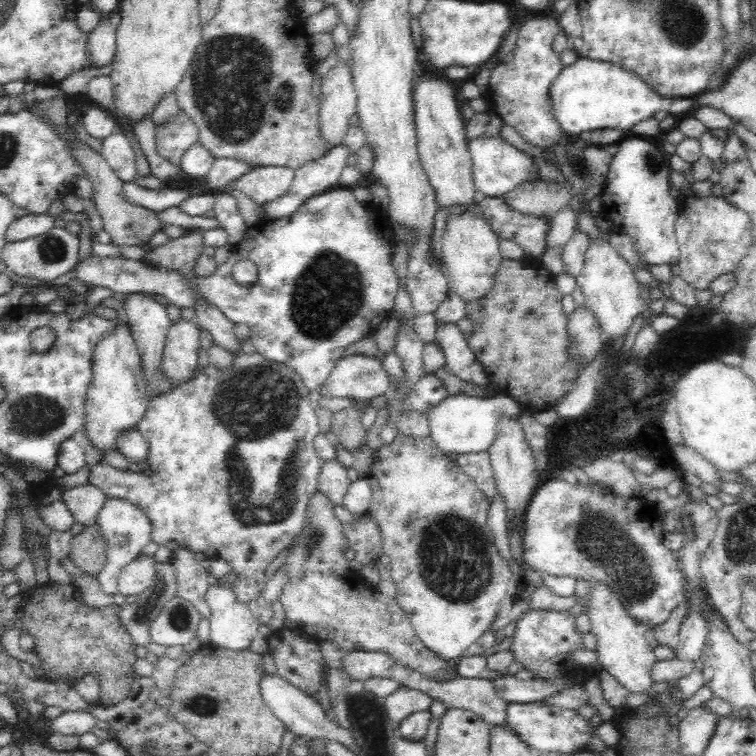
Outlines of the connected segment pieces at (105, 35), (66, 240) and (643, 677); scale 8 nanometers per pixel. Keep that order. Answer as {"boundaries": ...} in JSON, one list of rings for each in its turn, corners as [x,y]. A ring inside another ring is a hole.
{"boundaries":[[[[118,11],[103,14],[103,21],[88,33],[88,55],[92,66],[110,64],[116,56],[116,27],[122,22]]],[[[54,227],[50,232],[36,238],[7,243],[2,261],[11,274],[52,281],[62,274],[69,274],[75,268],[78,262],[78,242],[78,236],[74,236],[64,227]]],[[[592,582],[591,585],[591,594],[587,598],[590,605],[586,607],[586,613],[591,620],[591,632],[597,638],[599,664],[615,676],[630,694],[648,692],[655,684],[652,668],[658,662],[651,637],[628,615],[628,611],[620,603],[618,596],[612,593],[611,588],[599,582]]]]}

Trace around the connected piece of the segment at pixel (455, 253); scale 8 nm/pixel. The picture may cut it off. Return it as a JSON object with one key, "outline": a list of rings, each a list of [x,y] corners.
{"outline":[[[478,211],[454,212],[446,218],[446,230],[442,234],[441,249],[448,286],[466,304],[488,296],[496,282],[502,255],[498,249],[500,238]]]}

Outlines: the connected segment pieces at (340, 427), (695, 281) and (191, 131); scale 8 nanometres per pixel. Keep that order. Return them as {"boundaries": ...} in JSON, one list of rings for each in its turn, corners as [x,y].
{"boundaries":[[[[356,407],[332,414],[332,438],[342,449],[354,453],[368,442],[368,429],[360,421],[361,412]]],[[[713,194],[701,199],[694,195],[680,199],[680,214],[676,219],[675,233],[680,245],[678,260],[680,276],[696,290],[710,289],[710,284],[716,280],[716,277],[734,271],[740,259],[746,256],[752,246],[751,222],[748,214],[732,206],[723,197],[717,198]]],[[[184,113],[156,127],[156,150],[168,162],[178,165],[182,155],[199,140],[197,126]]]]}

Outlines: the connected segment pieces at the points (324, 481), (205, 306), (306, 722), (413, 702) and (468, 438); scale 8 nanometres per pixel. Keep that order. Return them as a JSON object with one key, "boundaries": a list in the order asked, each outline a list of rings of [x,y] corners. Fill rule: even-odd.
{"boundaries":[[[[335,459],[328,462],[320,471],[318,478],[319,491],[327,496],[333,505],[342,505],[344,496],[351,485],[347,469]]],[[[196,298],[196,306],[194,310],[198,316],[197,324],[200,329],[209,332],[214,345],[234,356],[238,355],[243,346],[234,335],[234,323],[224,317],[224,313],[201,298]]],[[[276,673],[264,674],[259,680],[259,689],[263,701],[267,707],[279,718],[285,727],[295,732],[296,735],[308,736],[311,739],[326,737],[330,741],[338,741],[356,751],[359,754],[358,744],[350,732],[344,730],[340,725],[334,725],[332,721],[324,715],[320,705],[316,700],[306,696],[300,689],[292,686]]],[[[400,687],[386,697],[385,707],[397,728],[399,720],[406,718],[411,712],[428,710],[431,700],[432,697],[422,691]]],[[[468,394],[449,395],[445,400],[427,412],[432,440],[448,454],[477,454],[487,452],[498,434],[500,418],[516,419],[521,406],[506,395],[476,397]]]]}

